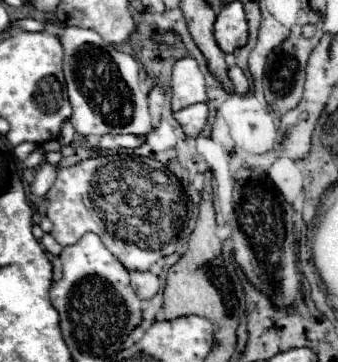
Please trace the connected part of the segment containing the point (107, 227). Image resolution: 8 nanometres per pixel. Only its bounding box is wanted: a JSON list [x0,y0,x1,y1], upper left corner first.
[47,155,187,271]

